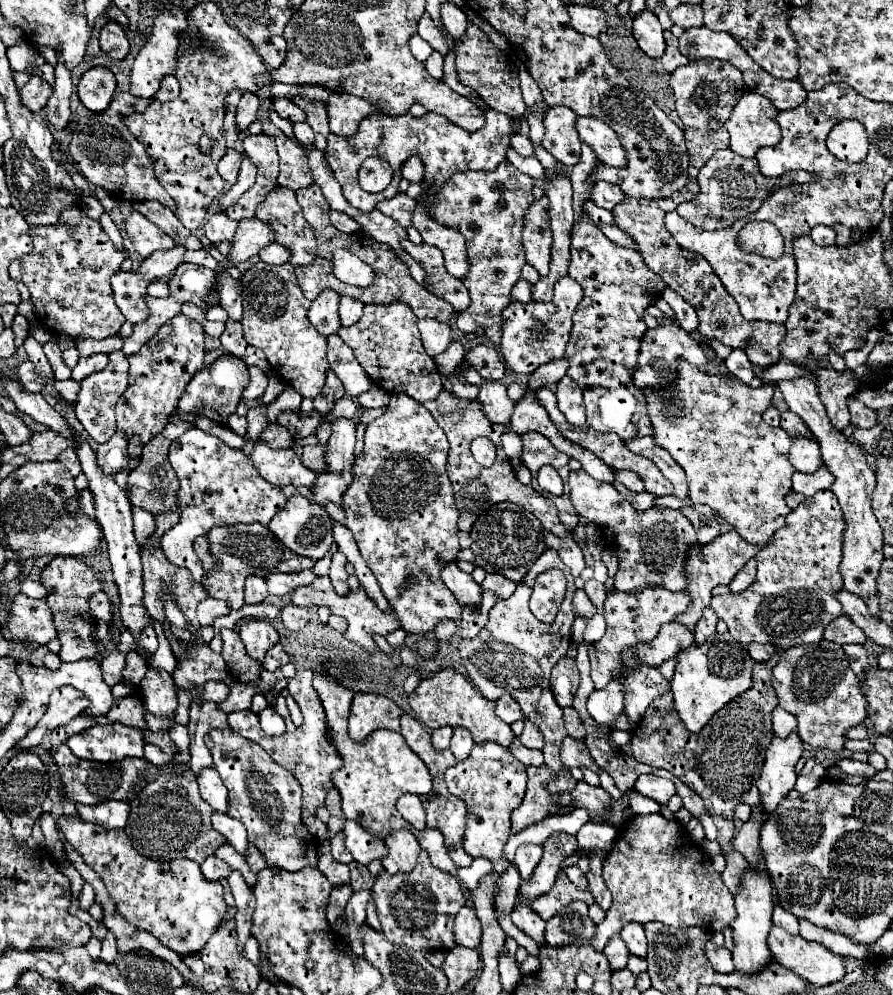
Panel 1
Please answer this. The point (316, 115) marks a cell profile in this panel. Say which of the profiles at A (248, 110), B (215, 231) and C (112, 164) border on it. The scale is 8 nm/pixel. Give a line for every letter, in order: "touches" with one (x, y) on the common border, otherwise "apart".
A: apart
B: apart
C: apart

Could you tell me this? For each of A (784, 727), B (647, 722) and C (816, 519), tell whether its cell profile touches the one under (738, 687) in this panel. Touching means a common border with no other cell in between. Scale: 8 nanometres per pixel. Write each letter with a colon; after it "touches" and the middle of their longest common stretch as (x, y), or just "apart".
A: apart
B: touches (716, 712)
C: touches (736, 640)

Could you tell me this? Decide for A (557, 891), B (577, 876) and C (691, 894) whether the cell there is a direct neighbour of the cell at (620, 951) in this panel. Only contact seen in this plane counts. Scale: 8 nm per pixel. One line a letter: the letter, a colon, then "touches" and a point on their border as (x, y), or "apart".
A: apart
B: apart
C: touches (609, 939)

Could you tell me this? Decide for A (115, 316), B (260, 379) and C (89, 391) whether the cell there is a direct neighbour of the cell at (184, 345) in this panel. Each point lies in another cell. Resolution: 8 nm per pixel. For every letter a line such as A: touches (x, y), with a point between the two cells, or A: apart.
A: apart
B: apart
C: touches (122, 394)

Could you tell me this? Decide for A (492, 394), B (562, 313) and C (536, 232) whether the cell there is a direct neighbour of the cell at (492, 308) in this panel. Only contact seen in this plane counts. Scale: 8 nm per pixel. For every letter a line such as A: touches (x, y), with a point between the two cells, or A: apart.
A: apart
B: touches (501, 322)
C: touches (522, 231)

